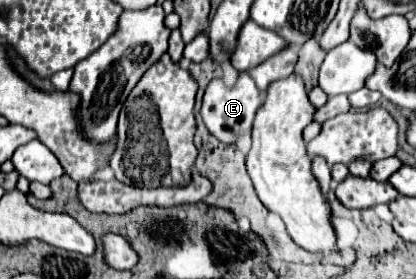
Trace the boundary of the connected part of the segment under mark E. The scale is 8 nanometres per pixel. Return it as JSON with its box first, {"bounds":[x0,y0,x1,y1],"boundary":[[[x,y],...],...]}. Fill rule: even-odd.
{"bounds":[202,72,262,144],"boundary":[[[240,72],[240,78],[234,84],[234,88],[228,88],[222,80],[212,80],[208,84],[206,94],[204,94],[204,102],[202,102],[202,120],[208,128],[208,132],[212,136],[216,136],[220,142],[236,144],[242,136],[250,134],[254,114],[260,106],[262,106],[260,90],[256,88],[254,80],[246,72]]]}

